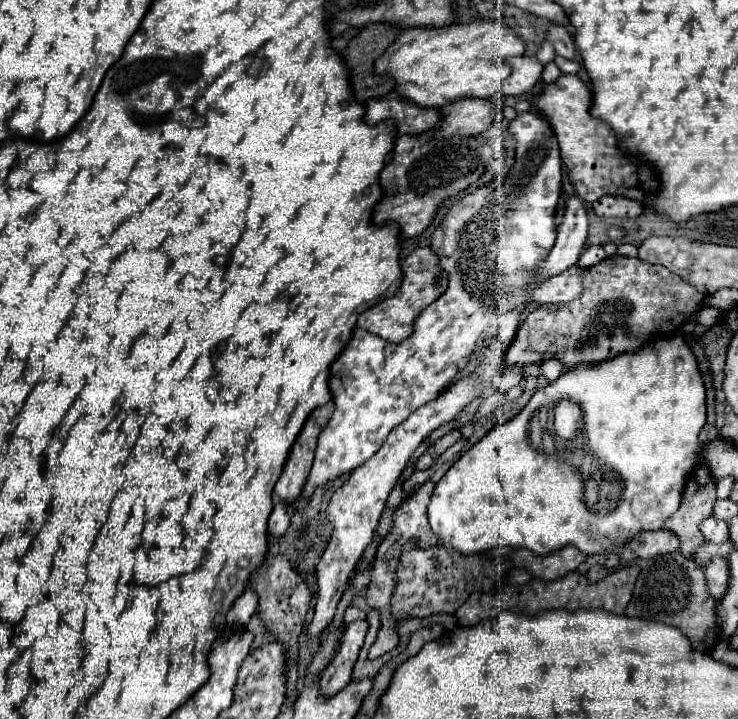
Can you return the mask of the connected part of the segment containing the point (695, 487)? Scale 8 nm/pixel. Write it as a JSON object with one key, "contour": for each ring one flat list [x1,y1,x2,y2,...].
{"contour":[[700,477,690,479,682,495,680,509,666,519,664,527,680,537,680,553,684,553,684,557,694,557,696,549,704,543,698,525,712,515,714,501,714,477,706,481]]}

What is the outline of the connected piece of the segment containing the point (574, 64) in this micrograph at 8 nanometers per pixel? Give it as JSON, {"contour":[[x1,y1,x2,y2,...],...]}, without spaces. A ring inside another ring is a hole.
{"contour":[[560,55,554,57,554,63,558,65,558,69,560,69,564,75,578,73,578,69,580,69,580,63,578,63,578,61,574,61,574,59,564,59,564,57,560,57]]}

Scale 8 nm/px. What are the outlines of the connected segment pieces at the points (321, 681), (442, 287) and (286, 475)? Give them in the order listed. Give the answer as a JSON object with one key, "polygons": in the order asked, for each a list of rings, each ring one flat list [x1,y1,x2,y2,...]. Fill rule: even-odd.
{"polygons":[[[354,621,344,629,332,661,328,663,326,669,322,669,322,673,318,673,318,687,322,697,332,697,350,683,352,667,364,643,366,631,368,631,366,621]],[[430,247,414,249,402,263,402,275,404,277,402,277,400,291,394,297,380,301,378,305,370,307,368,311,360,313,360,317,358,317,358,327,362,327,386,341,392,341,392,343,400,343,412,333,414,319,420,315,420,311,424,307,428,307,432,301,436,301,446,291,446,285,448,285,448,279,444,281,442,269,438,265,438,257,430,251]],[[330,401,330,403,314,409,310,413,310,417,306,419,302,431,298,433,298,437,296,437,292,449,290,449,284,471,282,471,282,475,280,475,280,479,274,487,274,493,280,501,292,503,300,495,300,491,304,487,304,481,310,473,312,461,314,461,318,433,328,423,332,411,334,411,334,403]]]}

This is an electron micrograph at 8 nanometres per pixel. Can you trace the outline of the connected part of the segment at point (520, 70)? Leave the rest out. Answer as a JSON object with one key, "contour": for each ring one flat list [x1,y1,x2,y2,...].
{"contour":[[510,57,508,65,512,67,510,77,506,83,510,83,510,95,524,95,530,93,536,81,540,79,542,65,534,57]]}

